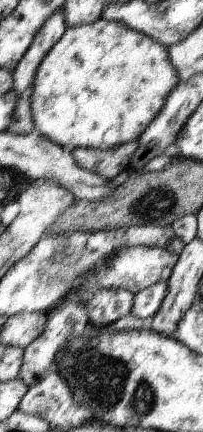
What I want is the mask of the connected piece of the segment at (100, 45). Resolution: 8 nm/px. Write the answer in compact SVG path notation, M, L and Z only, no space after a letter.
M100 17L94 23L68 28L39 65L31 95L35 129L69 150L112 149L139 139L179 81L179 73L170 61L166 46L123 23Z

